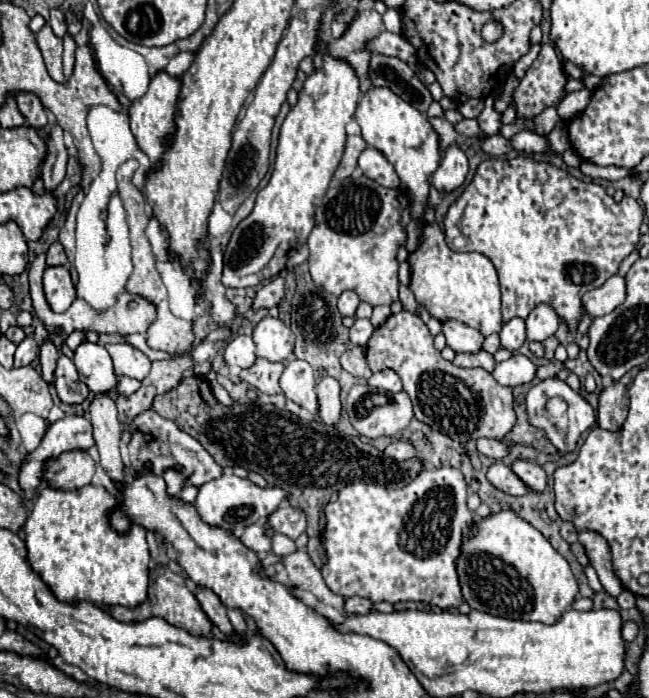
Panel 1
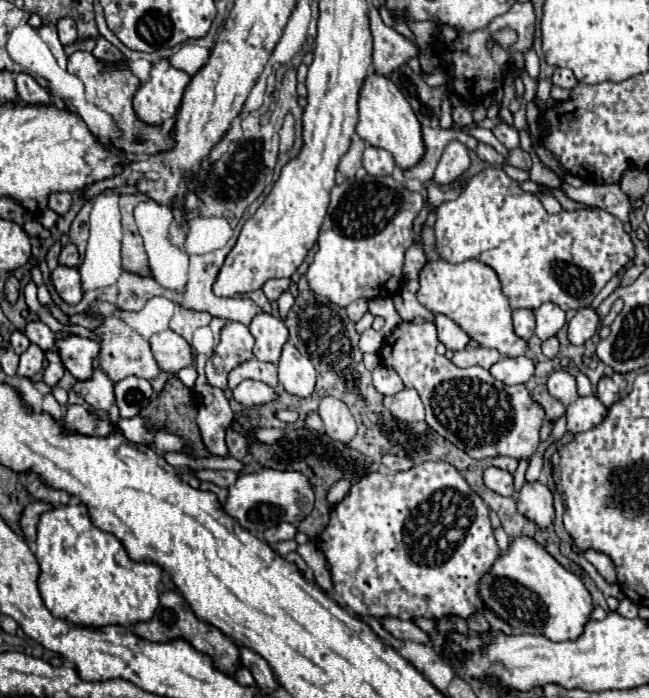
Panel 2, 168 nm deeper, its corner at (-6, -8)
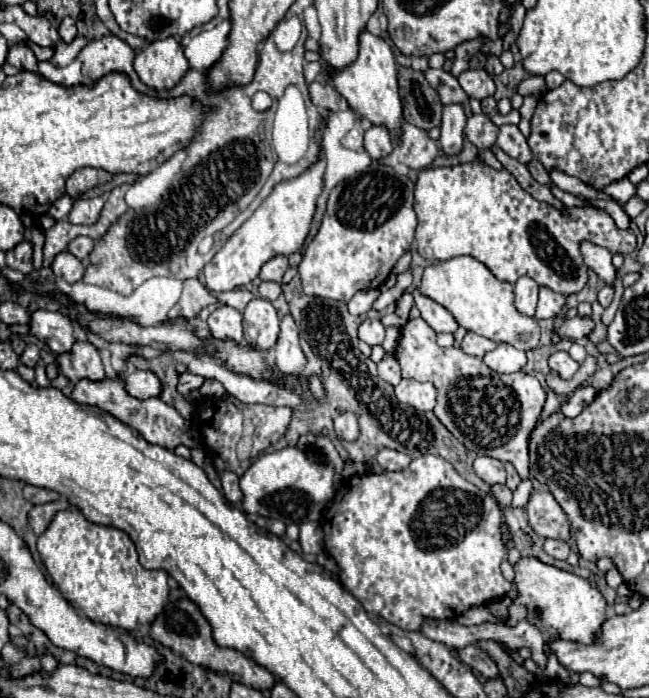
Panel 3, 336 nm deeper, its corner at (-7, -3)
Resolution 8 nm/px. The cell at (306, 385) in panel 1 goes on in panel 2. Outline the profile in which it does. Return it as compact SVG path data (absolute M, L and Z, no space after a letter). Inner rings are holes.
M291 342L285 344L277 366L279 366L279 382L287 392L291 392L297 398L309 398L313 394L317 372L311 360L301 356Z

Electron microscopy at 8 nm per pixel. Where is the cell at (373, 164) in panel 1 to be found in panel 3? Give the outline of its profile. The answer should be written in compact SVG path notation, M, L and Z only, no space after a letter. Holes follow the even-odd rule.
M372 125L364 133L364 149L370 153L370 157L376 161L384 155L388 155L394 149L394 139L390 137L388 129L382 125Z

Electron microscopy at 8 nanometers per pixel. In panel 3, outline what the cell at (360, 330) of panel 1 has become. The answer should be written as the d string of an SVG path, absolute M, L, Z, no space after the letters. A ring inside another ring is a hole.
M364 319L358 327L358 337L370 347L380 345L384 341L384 325L380 323L380 319Z

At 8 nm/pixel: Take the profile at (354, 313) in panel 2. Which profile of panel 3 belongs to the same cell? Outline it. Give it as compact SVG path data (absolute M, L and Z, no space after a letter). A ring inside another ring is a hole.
M368 289L368 291L358 291L350 303L348 303L348 311L352 315L364 315L368 309L372 309L374 301L380 297L380 289Z

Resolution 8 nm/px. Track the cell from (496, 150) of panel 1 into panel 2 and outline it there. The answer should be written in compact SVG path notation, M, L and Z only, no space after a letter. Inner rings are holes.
M513 148L513 150L509 150L509 156L505 158L505 164L521 168L521 170L529 170L531 168L531 156L527 152L523 152L521 148Z

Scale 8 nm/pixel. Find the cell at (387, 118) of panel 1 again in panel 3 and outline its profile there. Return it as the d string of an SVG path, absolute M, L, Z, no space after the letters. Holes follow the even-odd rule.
M368 29L362 31L358 39L360 51L354 63L346 65L342 71L334 71L328 67L330 79L334 89L344 95L358 117L368 117L374 125L384 125L388 131L398 137L400 121L402 121L402 101L398 95L398 81L396 81L396 63L392 47L382 39L372 35Z

